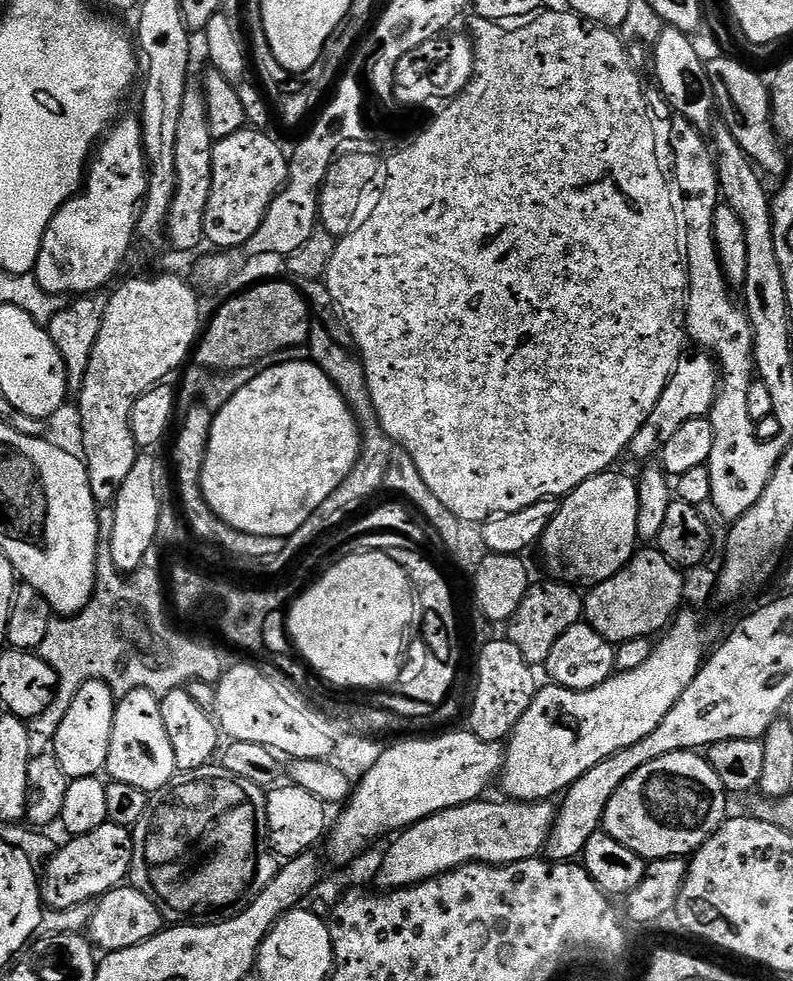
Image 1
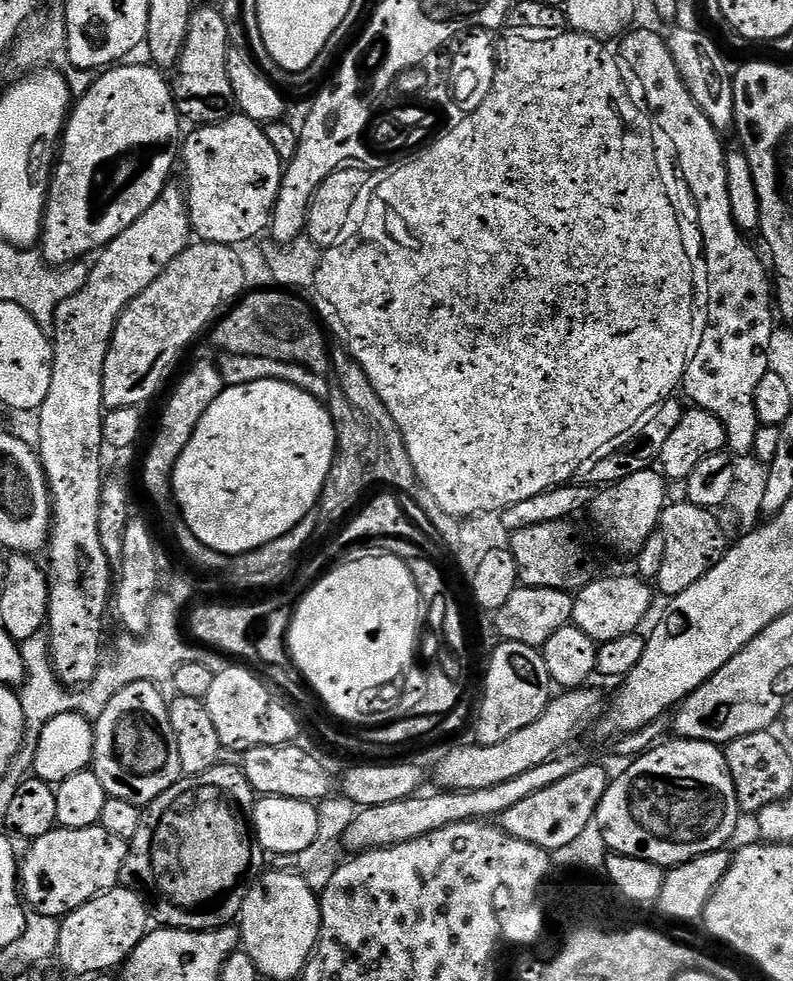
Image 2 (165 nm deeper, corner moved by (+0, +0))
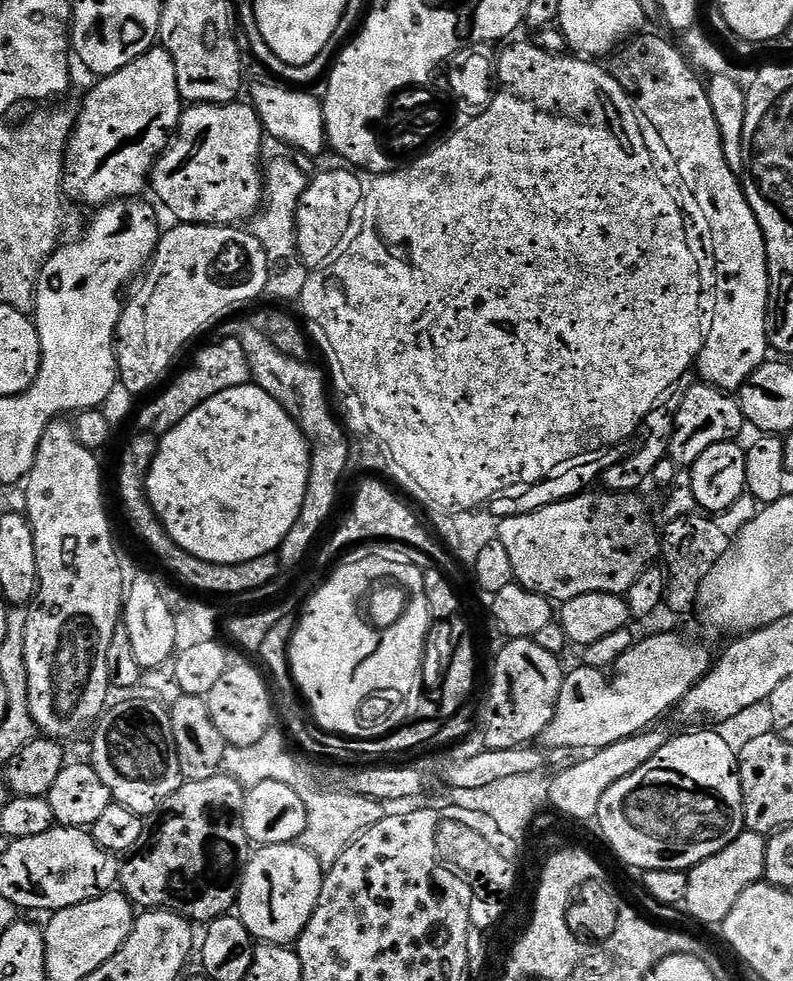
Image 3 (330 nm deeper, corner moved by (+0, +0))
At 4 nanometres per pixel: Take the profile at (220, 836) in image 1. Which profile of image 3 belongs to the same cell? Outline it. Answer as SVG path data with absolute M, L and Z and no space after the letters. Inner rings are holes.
M221 774L202 782L181 783L173 796L144 817L138 843L123 853L120 866L119 891L140 910L176 912L196 926L229 915L240 898L240 878L250 859L250 841L242 826L242 806L246 789L234 778Z

